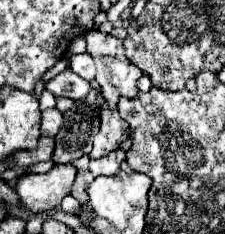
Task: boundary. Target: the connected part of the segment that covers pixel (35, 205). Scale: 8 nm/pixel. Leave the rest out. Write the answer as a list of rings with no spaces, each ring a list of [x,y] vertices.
[[[54,165],[42,175],[24,175],[16,183],[20,195],[20,205],[32,215],[42,215],[60,205],[60,201],[70,193],[76,177],[72,165]]]

